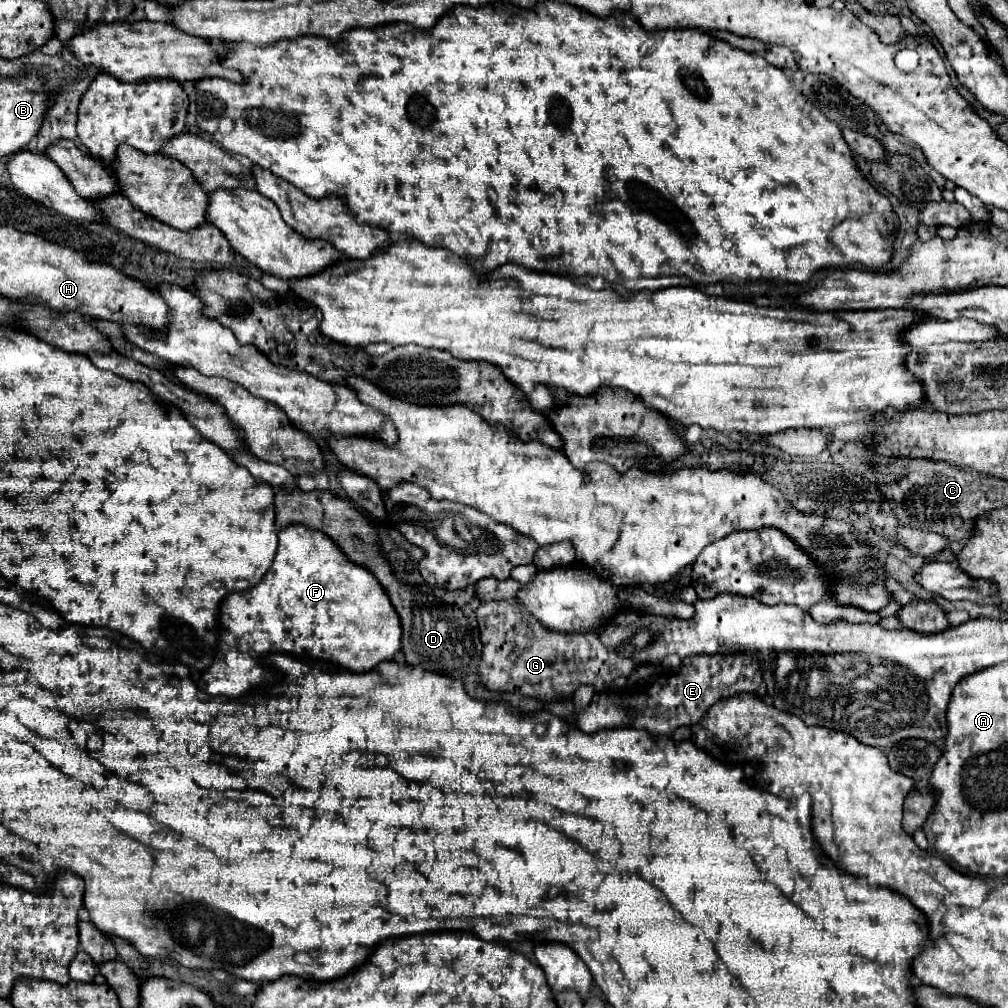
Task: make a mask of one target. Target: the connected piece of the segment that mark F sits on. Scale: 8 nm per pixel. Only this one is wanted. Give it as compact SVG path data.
M290 524L286 526L284 530L278 532L278 552L276 552L276 558L272 562L272 568L264 574L264 578L250 590L244 590L244 592L234 592L234 594L228 594L226 596L226 614L224 614L224 608L222 608L222 618L218 620L218 630L220 630L220 638L218 638L218 648L216 648L216 660L212 662L210 668L206 668L198 680L198 688L202 692L206 692L208 696L238 696L246 690L252 690L252 686L260 686L260 684L268 684L272 682L272 676L270 674L260 674L258 672L258 658L262 658L264 654L300 654L300 656L306 656L308 660L320 660L320 662L330 662L334 666L340 666L344 670L350 670L350 672L366 672L370 670L372 666L378 666L380 662L384 660L392 660L394 654L400 650L400 618L398 614L392 610L392 604L388 600L388 594L386 590L380 586L380 582L376 580L376 576L366 570L362 564L356 564L352 560L348 560L348 556L336 546L336 542L320 532L320 530L312 530L304 524Z

